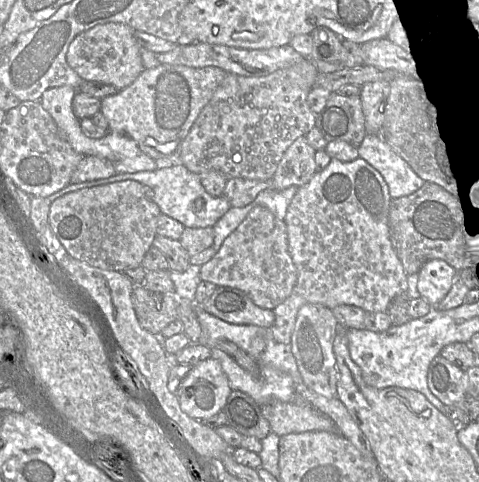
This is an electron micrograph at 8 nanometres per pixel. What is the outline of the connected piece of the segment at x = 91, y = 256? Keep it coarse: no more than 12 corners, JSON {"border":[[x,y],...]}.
{"border":[[125,180],[57,198],[48,222],[71,257],[141,265],[160,214]]}

